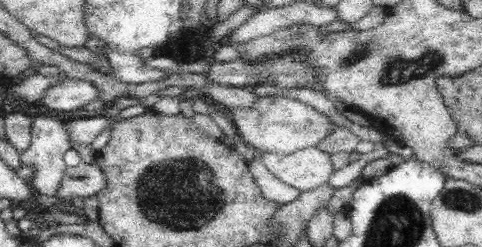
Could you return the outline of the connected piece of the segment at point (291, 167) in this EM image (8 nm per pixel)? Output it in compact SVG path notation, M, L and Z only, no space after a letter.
M318 144L287 153L267 150L263 162L284 184L303 192L327 182L335 170L331 154Z

